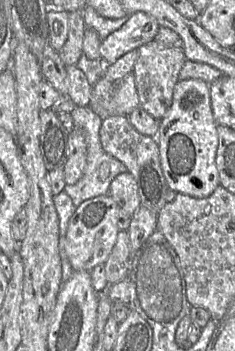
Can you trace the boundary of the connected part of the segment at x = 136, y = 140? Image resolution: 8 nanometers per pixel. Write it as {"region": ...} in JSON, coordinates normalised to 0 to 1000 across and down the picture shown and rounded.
{"region":[[[481,328],[443,336],[421,373],[434,425],[468,444],[519,462],[566,501],[596,561],[596,581],[672,613],[706,581],[719,538],[698,507],[677,450],[664,393],[591,379],[553,350],[536,328]]]}

